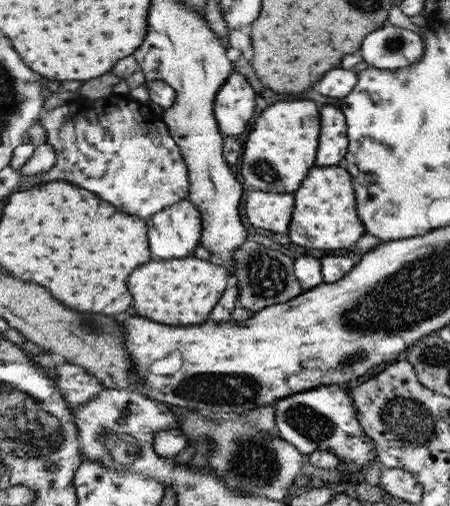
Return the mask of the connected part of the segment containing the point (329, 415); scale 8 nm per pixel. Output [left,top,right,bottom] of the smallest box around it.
[272,385,376,473]

